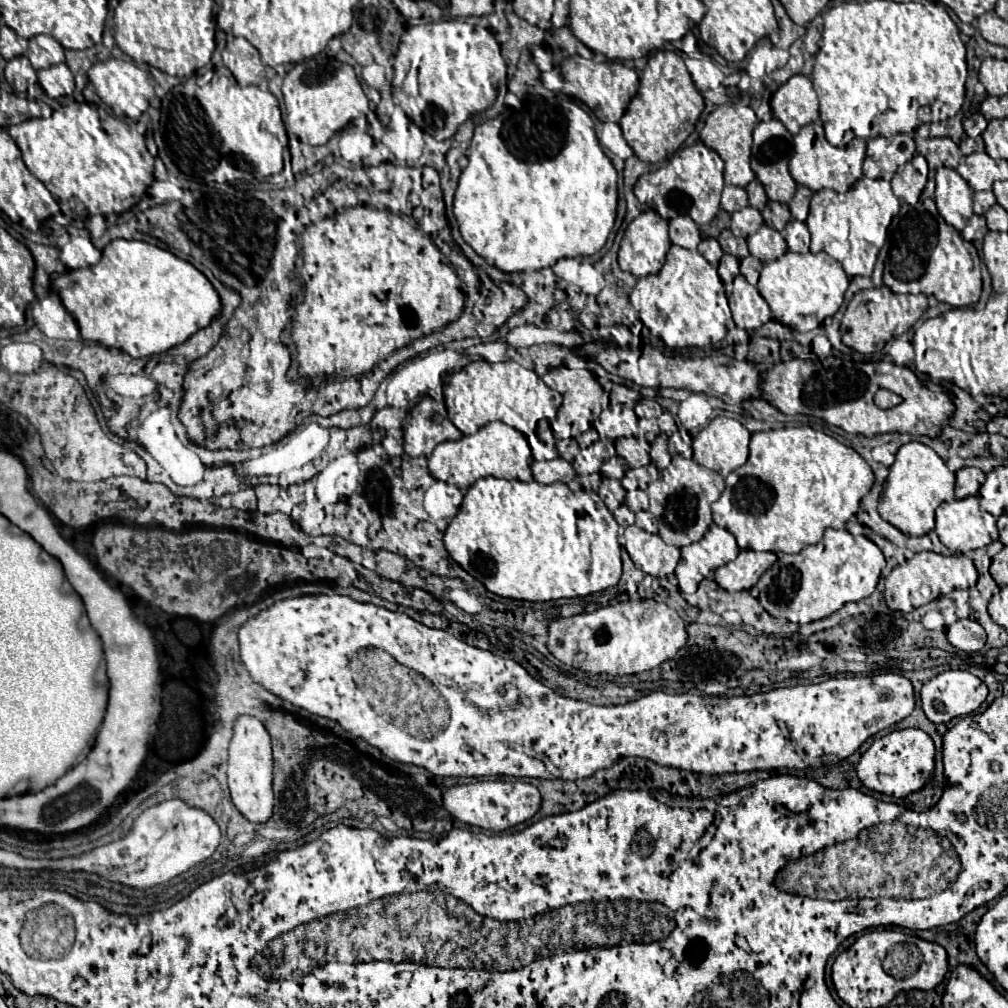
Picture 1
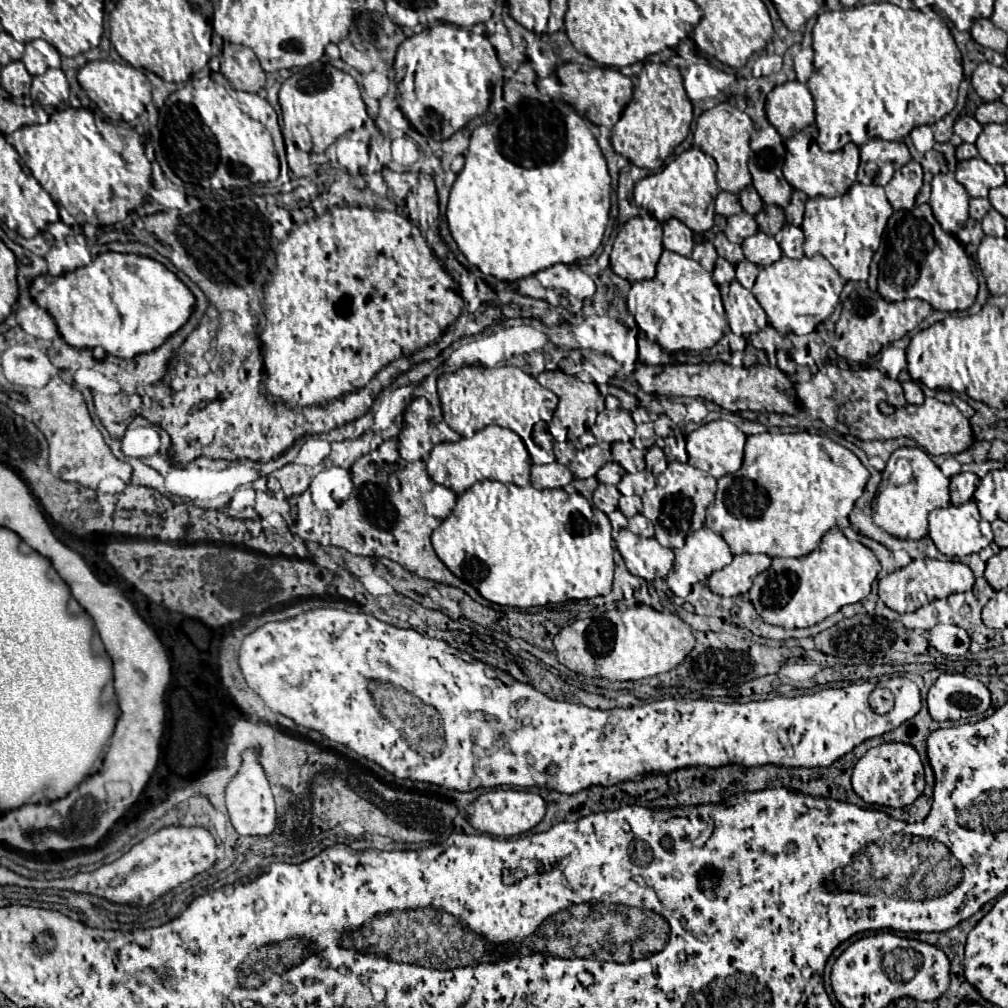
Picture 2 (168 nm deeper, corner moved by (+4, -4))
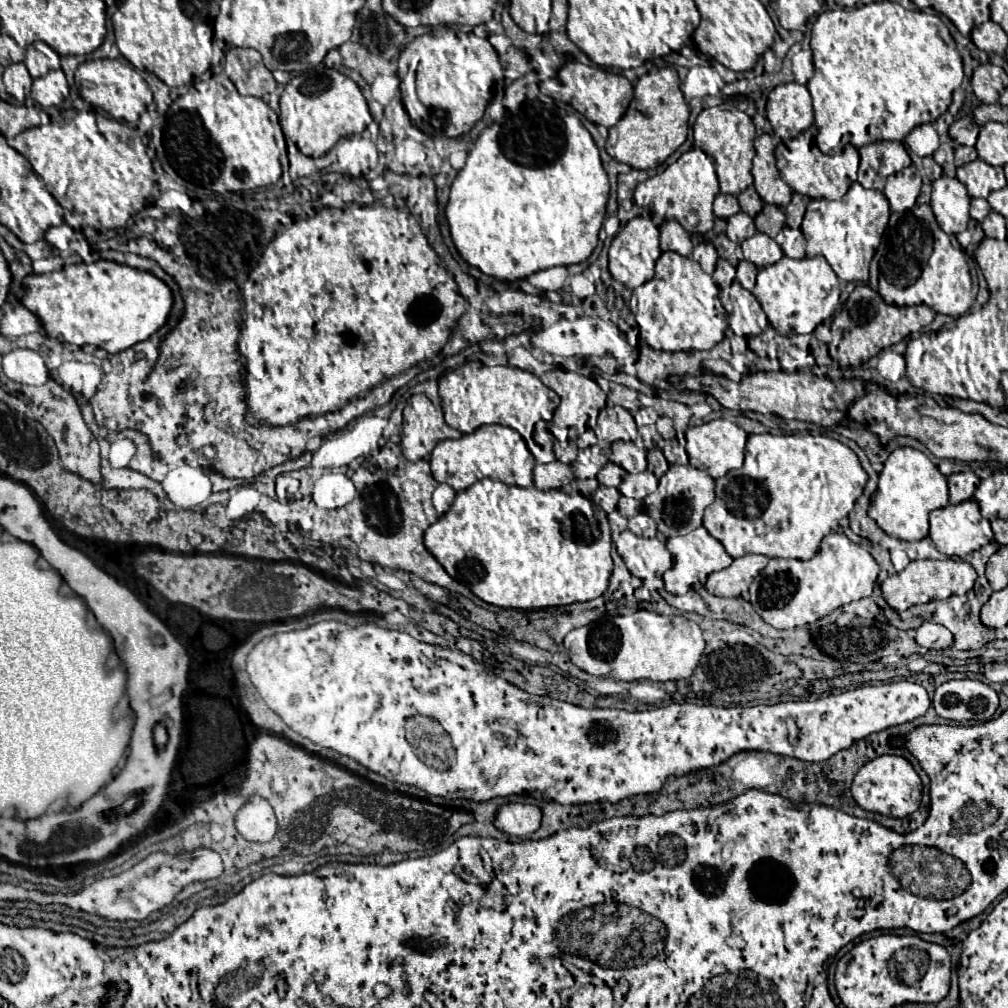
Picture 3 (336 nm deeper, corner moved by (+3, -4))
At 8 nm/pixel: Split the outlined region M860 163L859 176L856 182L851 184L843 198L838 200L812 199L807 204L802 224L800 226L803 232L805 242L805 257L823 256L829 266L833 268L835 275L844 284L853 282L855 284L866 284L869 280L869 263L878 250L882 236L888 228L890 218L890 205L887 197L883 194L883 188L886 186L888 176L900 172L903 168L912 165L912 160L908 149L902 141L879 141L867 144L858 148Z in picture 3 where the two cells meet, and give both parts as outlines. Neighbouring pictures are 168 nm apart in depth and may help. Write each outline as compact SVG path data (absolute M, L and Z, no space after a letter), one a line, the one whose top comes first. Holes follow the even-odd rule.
M879 141L858 148L860 163L856 181L863 188L882 191L888 176L912 165L902 141Z
M857 181L851 184L843 198L812 199L800 226L806 239L805 257L823 256L843 285L848 282L866 284L869 263L888 228L889 218L890 205L883 191L863 188Z

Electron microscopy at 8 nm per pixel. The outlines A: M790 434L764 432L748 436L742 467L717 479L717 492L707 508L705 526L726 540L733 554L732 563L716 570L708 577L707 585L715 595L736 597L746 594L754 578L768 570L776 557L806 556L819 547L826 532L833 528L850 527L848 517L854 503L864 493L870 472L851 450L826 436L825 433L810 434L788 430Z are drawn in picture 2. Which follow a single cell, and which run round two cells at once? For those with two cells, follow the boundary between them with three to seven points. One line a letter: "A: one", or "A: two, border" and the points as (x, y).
A: two, border (733, 556), (745, 552), (758, 552), (765, 553), (773, 558)

